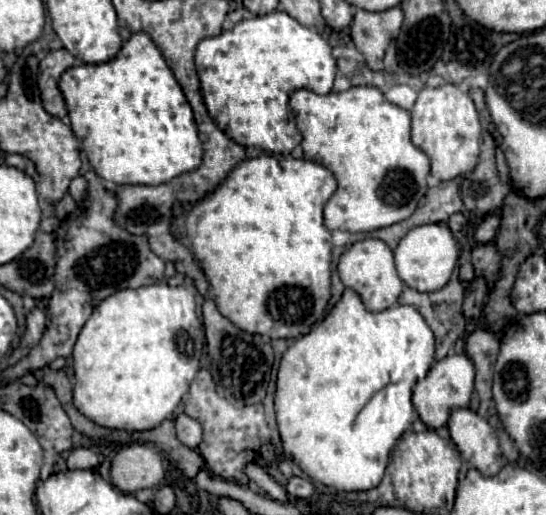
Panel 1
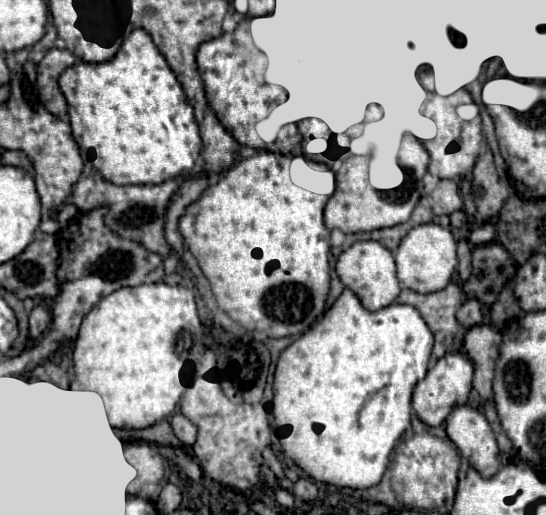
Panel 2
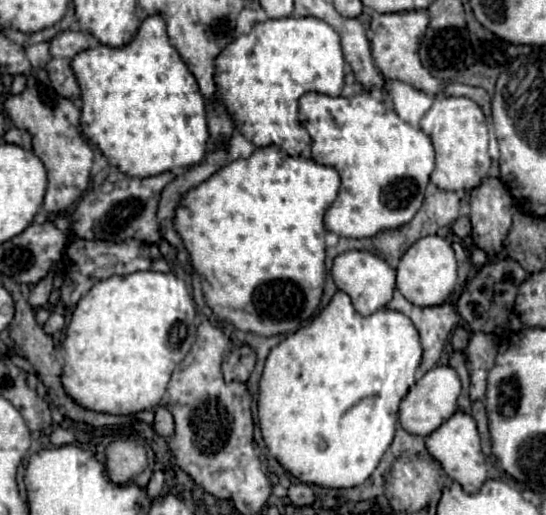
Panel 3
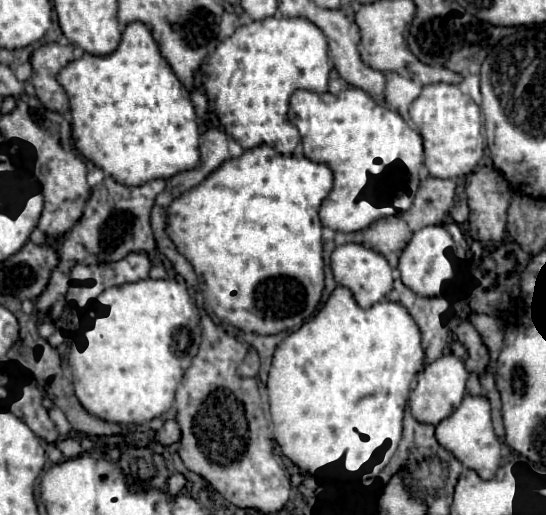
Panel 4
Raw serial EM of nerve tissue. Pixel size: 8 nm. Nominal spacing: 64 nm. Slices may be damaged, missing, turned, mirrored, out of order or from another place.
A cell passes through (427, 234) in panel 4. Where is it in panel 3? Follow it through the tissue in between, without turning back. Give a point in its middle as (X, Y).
(427, 275)

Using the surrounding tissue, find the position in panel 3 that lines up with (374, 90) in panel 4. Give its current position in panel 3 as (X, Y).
(386, 98)

